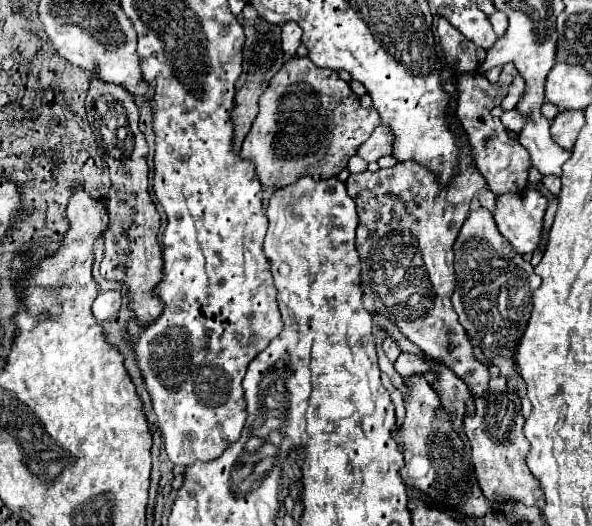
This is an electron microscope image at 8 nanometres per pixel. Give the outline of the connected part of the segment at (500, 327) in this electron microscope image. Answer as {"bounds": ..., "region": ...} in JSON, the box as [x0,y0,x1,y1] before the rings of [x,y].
{"bounds":[451,208,541,396],"region":[[[477,208],[469,214],[453,244],[453,252],[457,282],[451,300],[459,322],[473,344],[489,356],[491,366],[497,364],[499,376],[507,378],[507,388],[523,396],[527,386],[515,366],[515,352],[521,336],[525,334],[533,308],[531,298],[541,286],[541,278],[533,272],[533,266],[515,254],[513,246],[499,234],[493,214],[485,208]]]}

